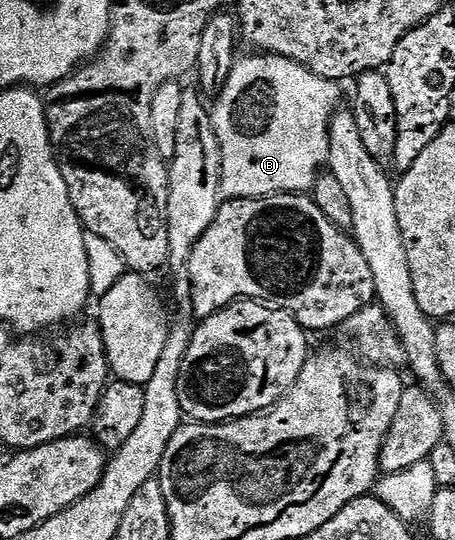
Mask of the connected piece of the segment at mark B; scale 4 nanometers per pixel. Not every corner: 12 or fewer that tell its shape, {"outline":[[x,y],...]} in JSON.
{"outline":[[236,60],[210,110],[222,196],[306,194],[340,86]]}

